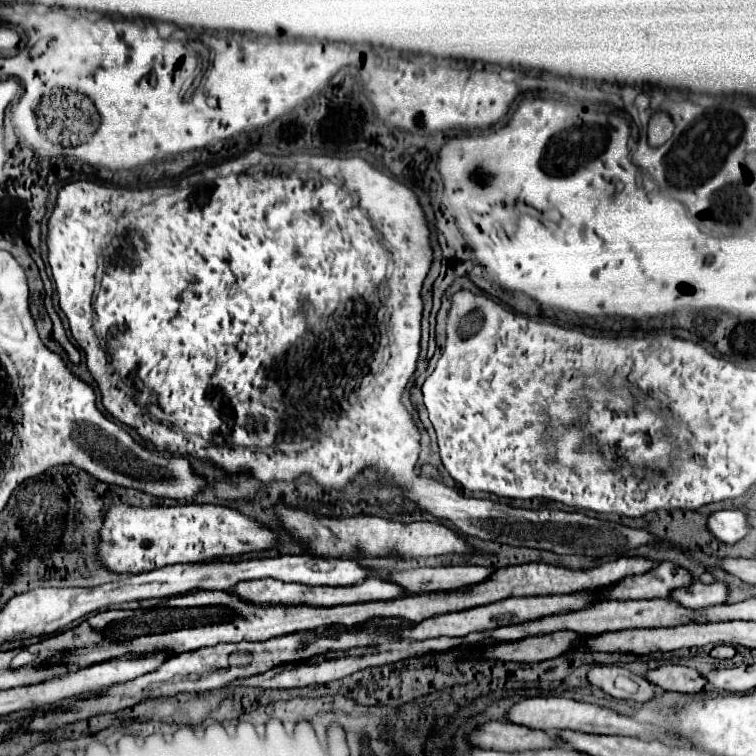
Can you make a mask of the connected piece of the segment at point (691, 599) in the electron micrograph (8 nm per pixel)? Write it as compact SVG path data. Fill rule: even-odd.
M697 580L695 584L681 588L673 600L677 600L679 604L683 604L687 608L707 608L707 606L715 606L715 604L725 604L727 598L729 598L727 582L717 580L711 584L703 584Z

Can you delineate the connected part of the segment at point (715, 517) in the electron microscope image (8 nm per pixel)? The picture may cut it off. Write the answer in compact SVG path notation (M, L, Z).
M717 510L709 516L707 528L717 540L725 544L735 544L749 534L749 518L741 510Z

